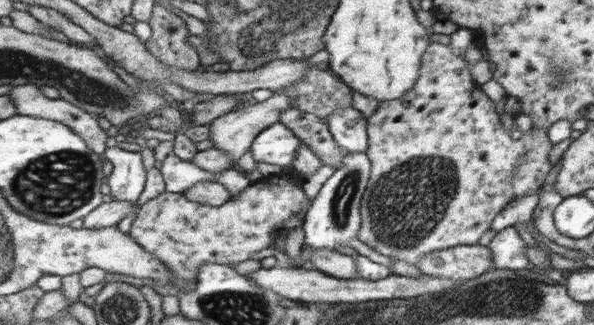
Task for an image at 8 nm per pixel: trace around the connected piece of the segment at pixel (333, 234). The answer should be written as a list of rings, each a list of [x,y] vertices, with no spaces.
[[[347,152],[344,157],[344,164],[335,169],[332,176],[322,185],[317,196],[312,201],[312,206],[308,209],[305,219],[301,224],[304,231],[304,243],[301,246],[300,256],[291,259],[284,253],[274,248],[273,255],[279,265],[284,268],[295,262],[298,267],[313,268],[312,257],[315,249],[331,249],[335,247],[345,247],[345,243],[351,241],[353,237],[358,237],[363,218],[360,207],[364,199],[364,193],[368,188],[372,176],[372,161],[368,152]]]

